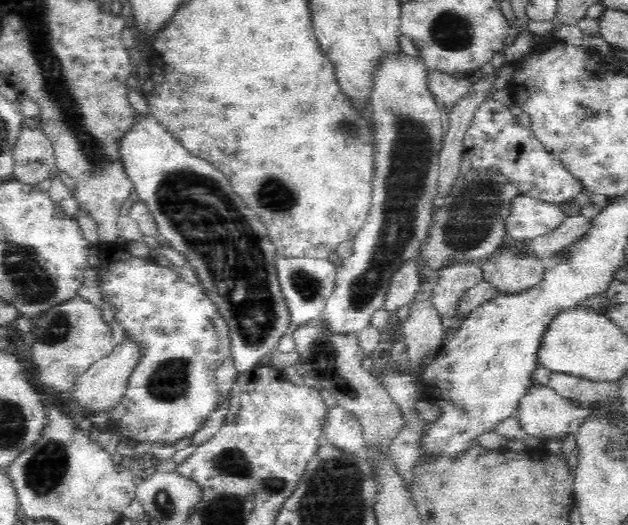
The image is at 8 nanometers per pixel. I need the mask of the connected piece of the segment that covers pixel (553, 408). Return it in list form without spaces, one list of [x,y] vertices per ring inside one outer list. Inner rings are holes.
[[[530,384],[524,396],[519,400],[517,418],[526,434],[540,439],[558,438],[560,441],[572,437],[577,432],[584,418],[588,418],[592,408],[579,405],[579,402],[560,396],[552,387]]]

